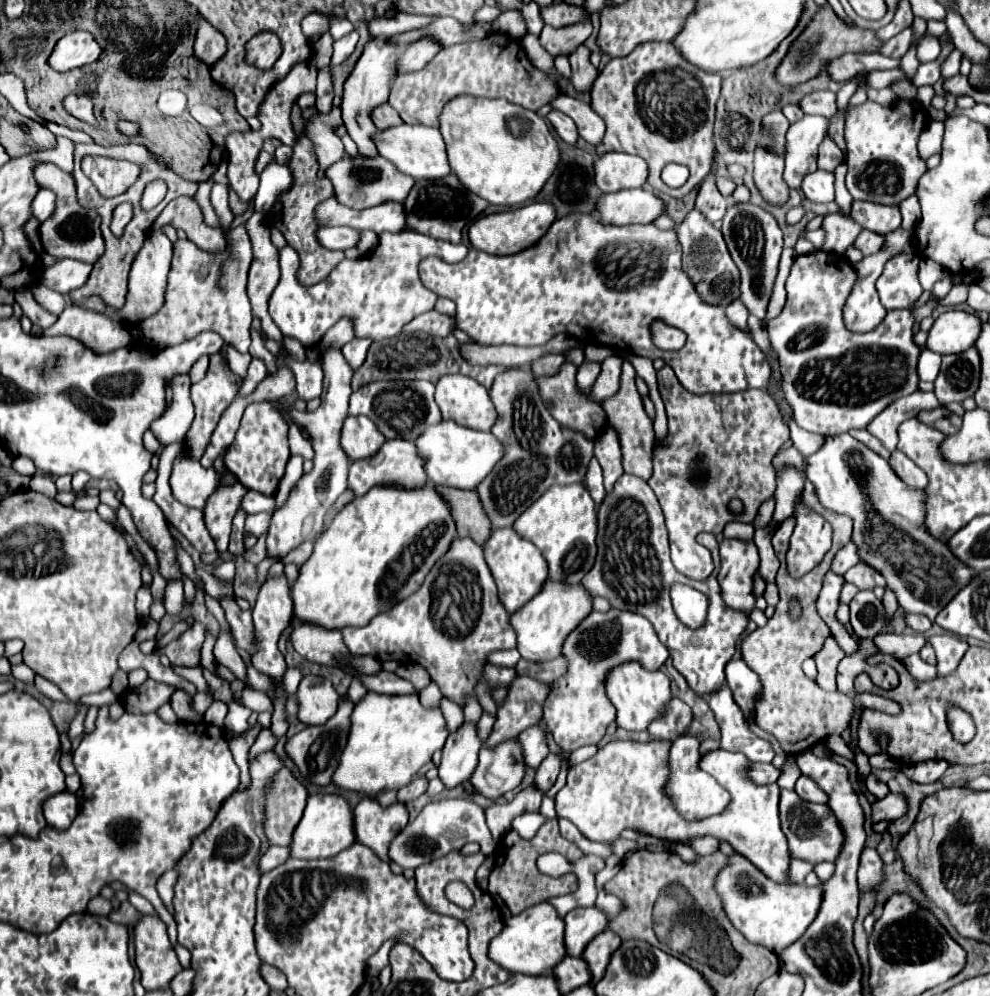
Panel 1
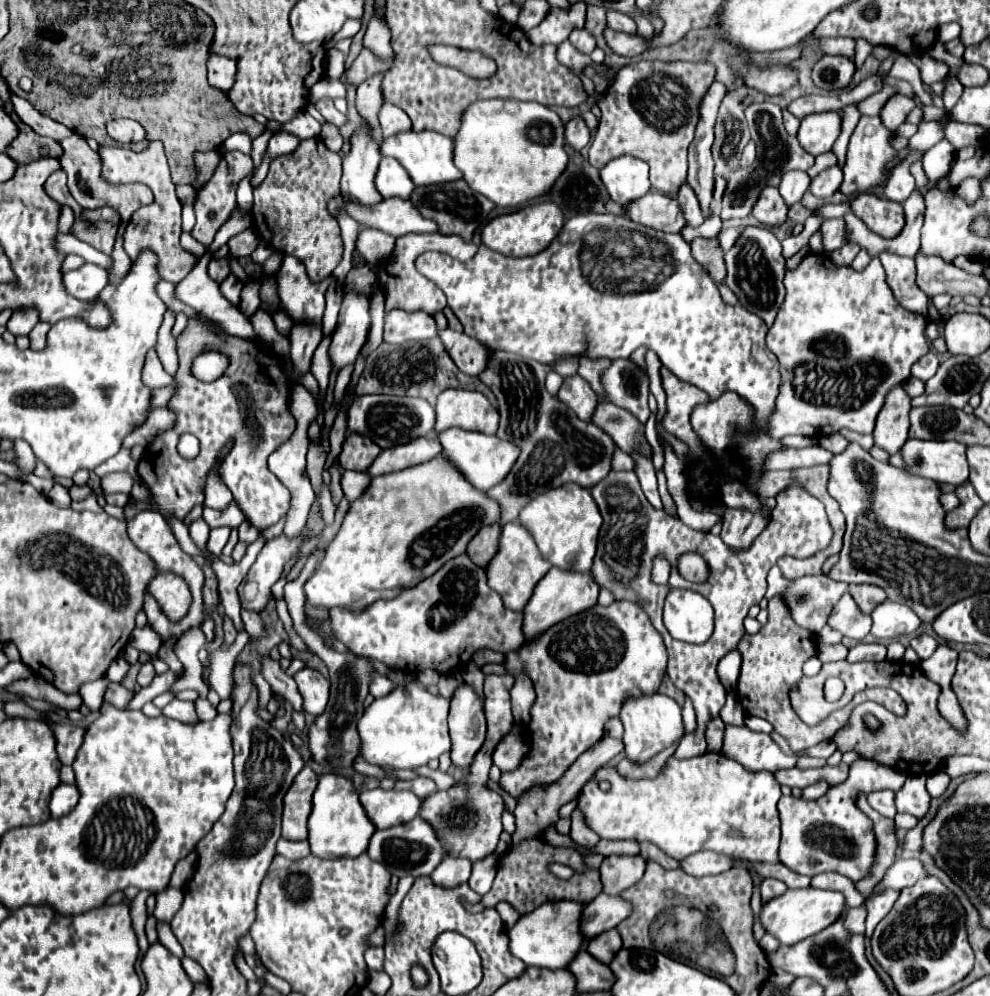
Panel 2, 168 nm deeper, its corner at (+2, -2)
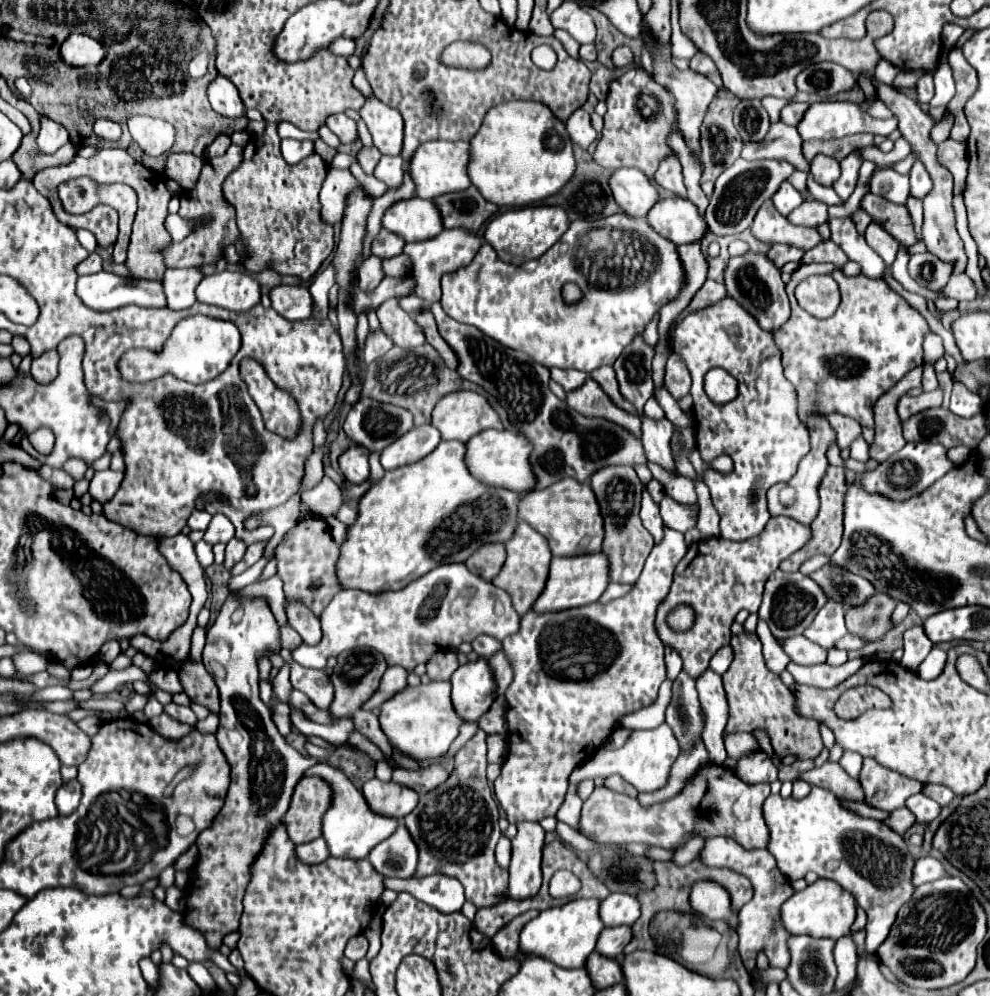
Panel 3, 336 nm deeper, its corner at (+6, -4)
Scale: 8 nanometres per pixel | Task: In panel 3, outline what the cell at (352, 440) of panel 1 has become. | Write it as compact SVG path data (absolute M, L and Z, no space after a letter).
M361 445L347 447L339 457L339 467L349 483L363 483L369 477L369 451Z

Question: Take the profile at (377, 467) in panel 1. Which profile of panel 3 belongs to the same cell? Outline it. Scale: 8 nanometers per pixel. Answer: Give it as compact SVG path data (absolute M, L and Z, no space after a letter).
M419 425L415 431L409 431L409 435L403 435L397 439L397 443L391 443L381 453L381 465L385 471L409 465L413 461L419 461L427 457L441 441L441 435L433 425Z

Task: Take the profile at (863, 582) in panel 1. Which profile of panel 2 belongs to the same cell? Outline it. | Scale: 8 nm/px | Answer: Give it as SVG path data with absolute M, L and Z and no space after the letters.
M849 585L849 593L855 599L861 613L865 613L865 615L871 615L873 609L877 605L881 605L881 601L887 599L885 591L875 585Z

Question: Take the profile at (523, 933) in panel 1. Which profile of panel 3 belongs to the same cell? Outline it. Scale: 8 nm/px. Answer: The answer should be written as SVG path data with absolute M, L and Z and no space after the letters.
M573 899L561 907L541 911L519 933L519 953L525 957L529 955L543 957L565 969L583 967L589 953L595 949L597 935L603 929L603 923L597 915L597 905L599 899Z

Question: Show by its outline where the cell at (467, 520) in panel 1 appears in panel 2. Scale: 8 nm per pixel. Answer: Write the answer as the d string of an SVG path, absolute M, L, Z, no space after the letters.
M491 525L491 527L483 527L469 543L467 547L467 555L475 565L487 567L489 561L497 555L497 543L499 543L499 535L501 535L501 525Z

